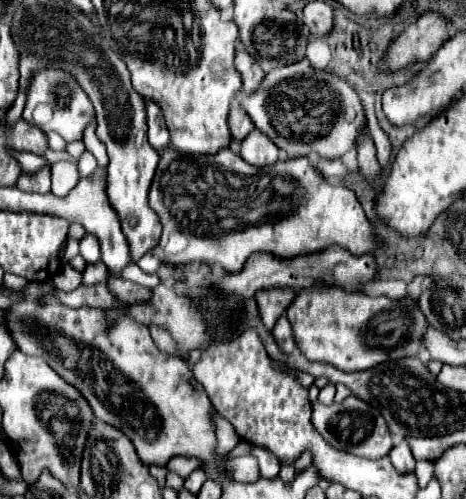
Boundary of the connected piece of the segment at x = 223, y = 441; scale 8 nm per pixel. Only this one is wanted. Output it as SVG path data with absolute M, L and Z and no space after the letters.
M218 416L218 454L228 454L238 442L240 436L236 434L234 426L230 426L230 422Z

